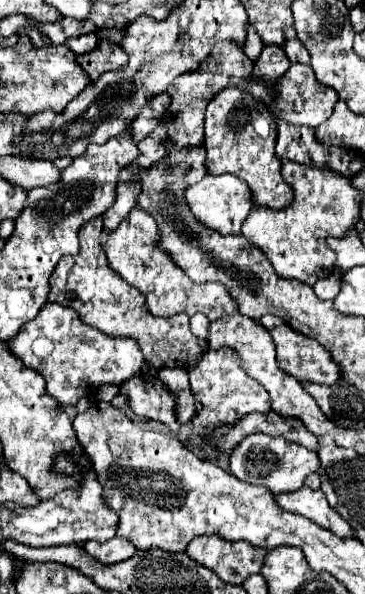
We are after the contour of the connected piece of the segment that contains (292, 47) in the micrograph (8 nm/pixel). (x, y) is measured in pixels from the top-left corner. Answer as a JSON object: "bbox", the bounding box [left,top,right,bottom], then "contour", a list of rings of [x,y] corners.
{"bbox":[286,28,310,64],"contour":[[[286,28],[286,56],[292,64],[300,62],[300,64],[310,64],[310,54],[306,54],[306,46],[302,46],[302,42],[298,42],[298,36],[294,34],[294,28]]]}

